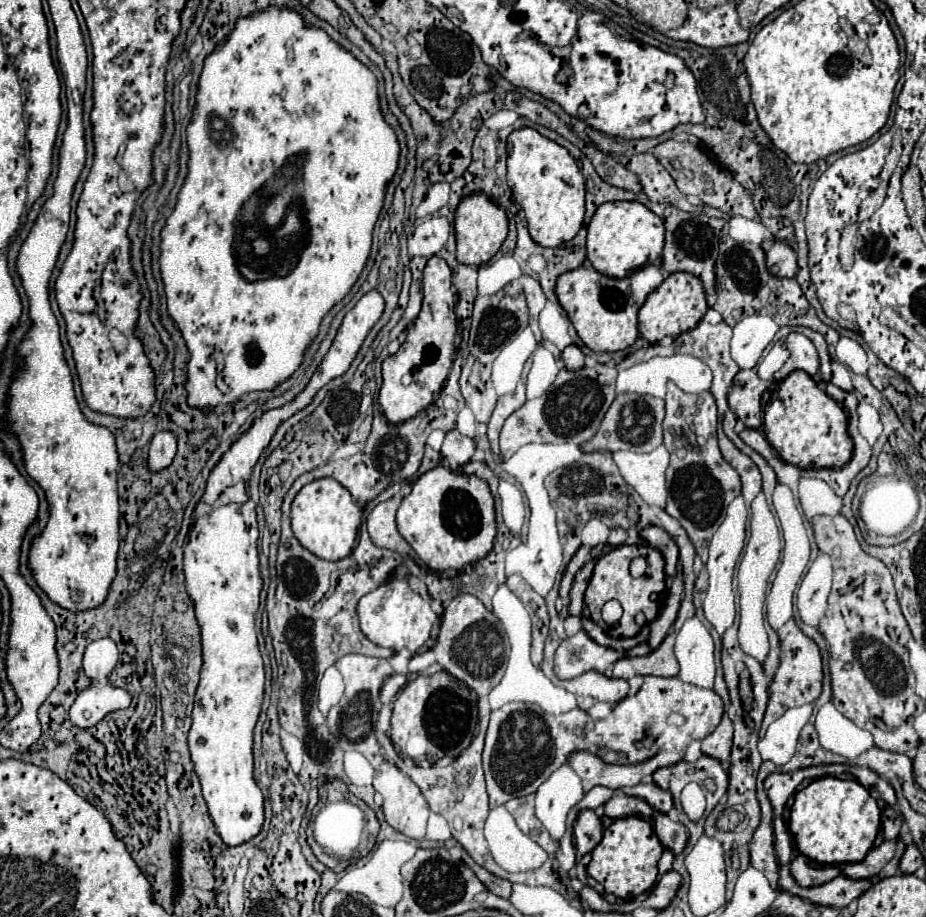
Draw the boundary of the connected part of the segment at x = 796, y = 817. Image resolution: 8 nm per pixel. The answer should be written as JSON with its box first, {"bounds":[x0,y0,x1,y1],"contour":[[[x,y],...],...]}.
{"bounds":[789,777,881,865],"contour":[[[821,777],[795,795],[789,829],[797,849],[819,865],[845,865],[865,859],[881,829],[881,811],[869,791],[853,779]]]}

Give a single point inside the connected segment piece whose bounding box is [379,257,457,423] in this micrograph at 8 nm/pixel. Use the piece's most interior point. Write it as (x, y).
(427, 353)

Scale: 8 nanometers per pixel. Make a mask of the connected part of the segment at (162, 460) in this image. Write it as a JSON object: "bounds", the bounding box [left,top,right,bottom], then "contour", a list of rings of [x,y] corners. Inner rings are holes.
{"bounds":[147,431,177,473],"contour":[[[169,431],[157,433],[149,445],[149,459],[147,459],[149,471],[157,473],[157,471],[167,469],[175,457],[175,451],[177,451],[175,435]]]}

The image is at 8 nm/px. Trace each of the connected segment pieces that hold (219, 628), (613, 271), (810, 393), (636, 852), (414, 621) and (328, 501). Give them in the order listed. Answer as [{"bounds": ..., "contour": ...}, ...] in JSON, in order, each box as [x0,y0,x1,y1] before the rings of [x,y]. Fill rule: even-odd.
[{"bounds":[183,501,265,847],"contour":[[[253,501],[245,505],[229,503],[225,507],[217,507],[205,515],[195,517],[193,529],[189,531],[189,541],[185,545],[185,561],[183,561],[187,593],[195,603],[195,613],[201,625],[201,641],[203,641],[201,683],[195,695],[193,725],[189,731],[189,749],[191,749],[191,761],[195,765],[195,773],[203,787],[203,797],[207,801],[209,815],[215,823],[215,831],[227,847],[237,847],[257,837],[265,821],[263,793],[253,779],[253,729],[261,713],[263,683],[265,683],[263,659],[257,647],[257,633],[255,633],[255,613],[259,609],[259,593],[263,589],[259,557],[257,557],[257,539],[259,539],[259,531],[255,519],[255,503]]]},{"bounds":[587,201,665,277],"contour":[[[637,201],[603,203],[587,227],[587,259],[607,277],[627,277],[641,267],[653,265],[661,259],[665,245],[663,221],[645,205]]]},{"bounds":[765,371,853,469],"contour":[[[793,371],[779,383],[777,399],[765,407],[765,435],[783,461],[801,469],[843,467],[853,455],[843,407],[821,391],[805,371]]]},{"bounds":[587,817,663,901],"contour":[[[625,817],[613,821],[611,827],[605,829],[601,843],[591,853],[591,863],[587,865],[587,873],[605,887],[607,893],[631,901],[641,893],[649,891],[657,881],[657,863],[661,859],[663,845],[659,843],[649,821],[641,817]]]},{"bounds":[357,577,437,653],"contour":[[[391,577],[379,589],[361,597],[357,613],[361,631],[367,635],[369,641],[373,641],[379,647],[389,647],[393,651],[409,649],[411,653],[417,653],[427,643],[431,627],[437,621],[431,603],[423,599],[419,593],[415,593],[405,579],[395,579],[395,577]]]},{"bounds":[291,477,361,561],"contour":[[[331,477],[317,479],[305,485],[291,507],[291,527],[299,543],[319,559],[341,561],[357,547],[357,533],[361,525],[361,507],[353,501],[351,493]]]}]

